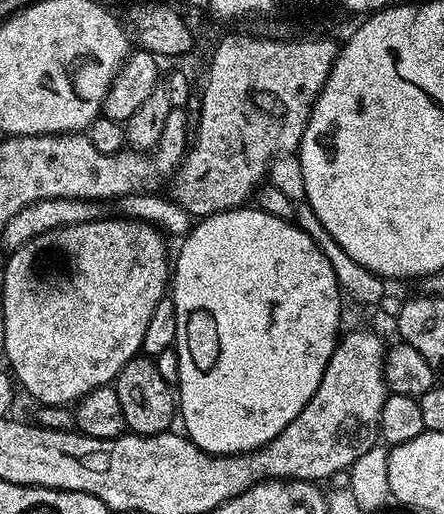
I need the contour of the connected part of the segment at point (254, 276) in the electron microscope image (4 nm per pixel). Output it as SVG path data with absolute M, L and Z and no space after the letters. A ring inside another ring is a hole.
M253 207L232 208L198 219L189 229L189 235L180 241L181 249L175 252L175 263L171 268L171 299L177 319L175 347L179 358L179 378L175 388L179 393L179 420L180 423L181 420L185 423L183 432L191 443L217 457L254 452L275 439L299 414L299 410L303 410L303 406L311 402L315 390L319 390L319 382L323 382L323 370L327 370L327 362L337 349L339 339L337 327L341 324L343 293L337 285L335 270L331 270L331 262L327 262L323 250L292 219L284 220L273 212L264 212L261 208Z

